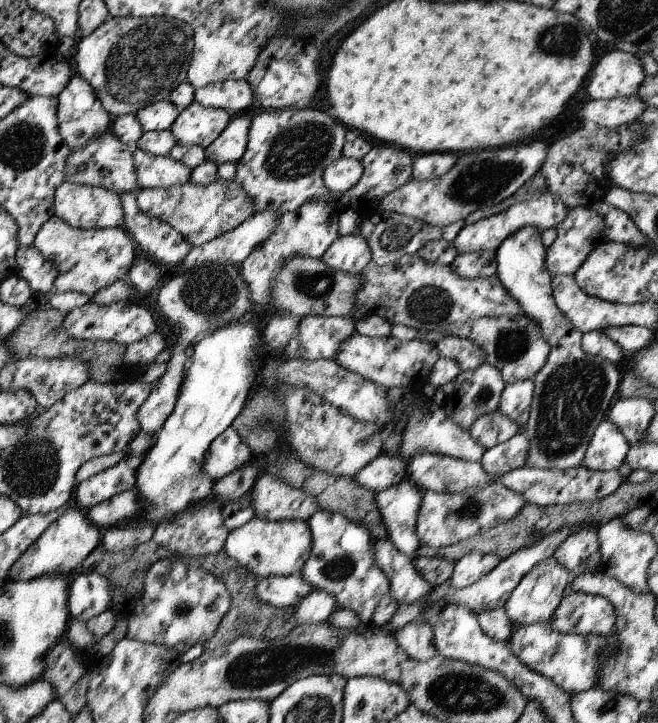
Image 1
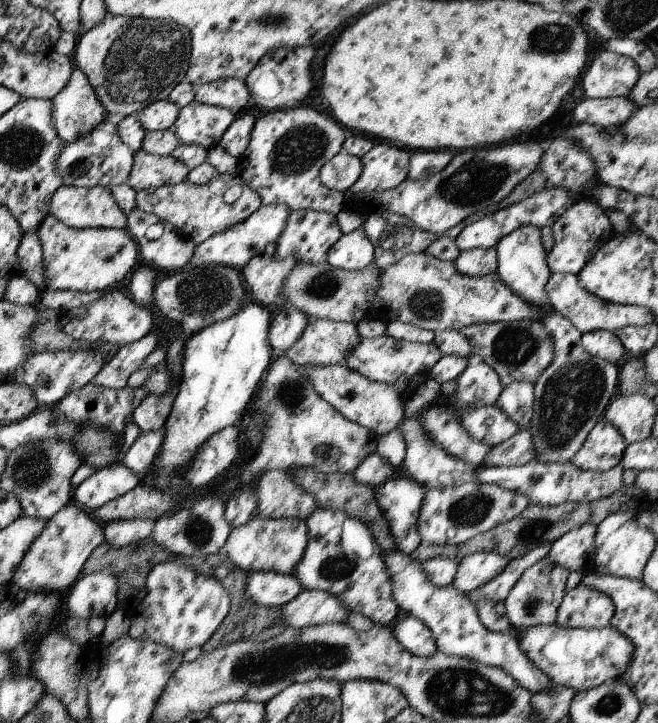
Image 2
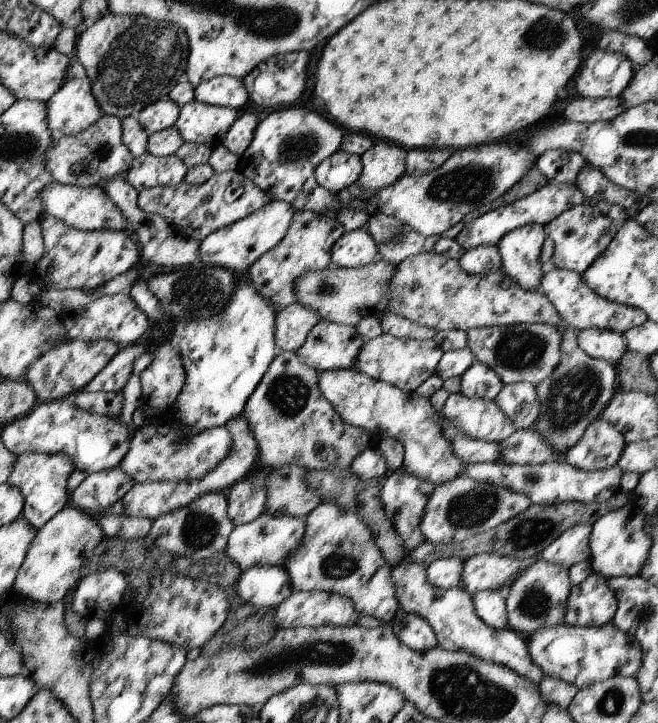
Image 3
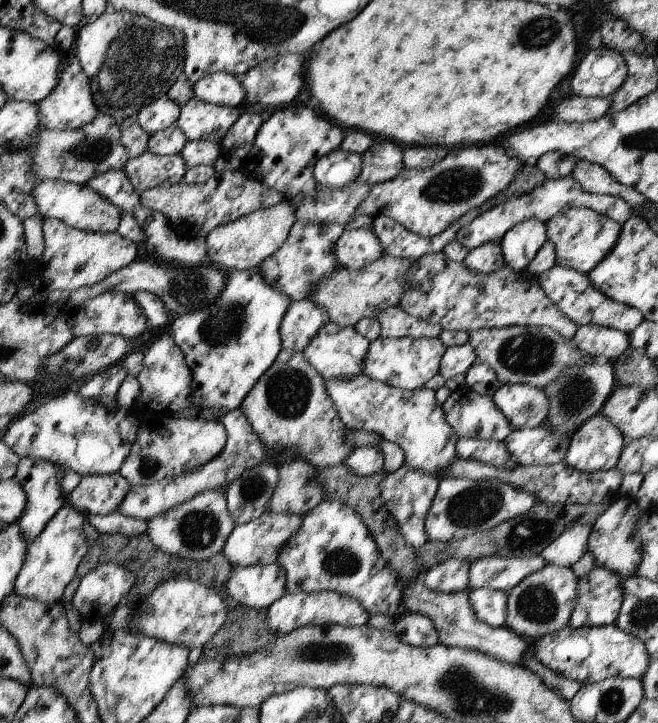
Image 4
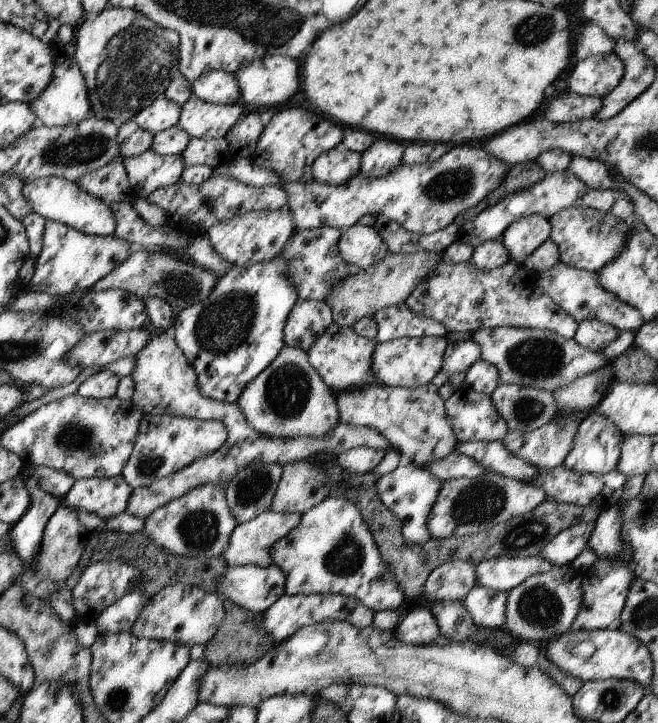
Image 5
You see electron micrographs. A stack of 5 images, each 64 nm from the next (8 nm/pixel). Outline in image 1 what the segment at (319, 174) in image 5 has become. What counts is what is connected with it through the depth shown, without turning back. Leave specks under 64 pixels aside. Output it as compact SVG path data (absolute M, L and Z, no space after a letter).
M342 155L338 160L331 162L330 166L326 166L326 170L323 172L323 181L330 192L340 196L360 182L362 173L361 161Z

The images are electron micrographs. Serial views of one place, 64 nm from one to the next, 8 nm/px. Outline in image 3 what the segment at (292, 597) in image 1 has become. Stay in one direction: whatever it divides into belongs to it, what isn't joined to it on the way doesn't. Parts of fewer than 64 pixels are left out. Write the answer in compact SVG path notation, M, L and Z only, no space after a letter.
M254 566L243 570L235 591L245 603L266 608L275 608L293 593L290 576L280 566Z

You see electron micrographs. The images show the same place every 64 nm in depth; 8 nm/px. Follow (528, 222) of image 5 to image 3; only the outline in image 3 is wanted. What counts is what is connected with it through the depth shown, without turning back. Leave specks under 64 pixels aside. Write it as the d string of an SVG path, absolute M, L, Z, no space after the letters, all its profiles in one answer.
M525 224L505 234L496 245L502 261L500 272L522 290L541 288L546 270L540 262L540 253L546 237L546 227Z

